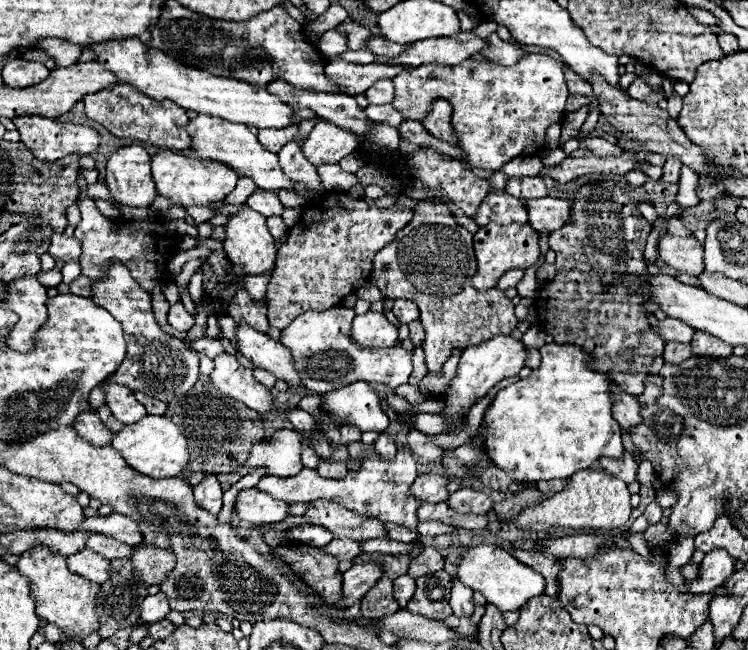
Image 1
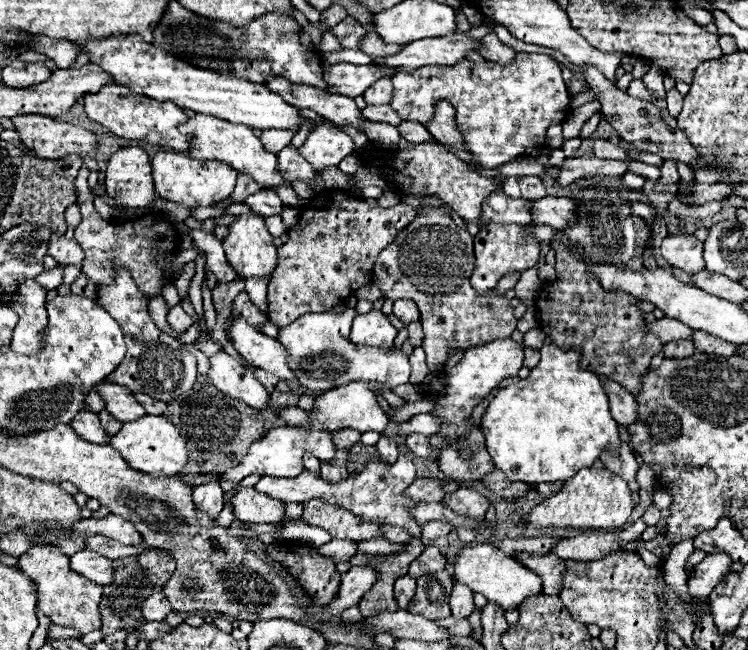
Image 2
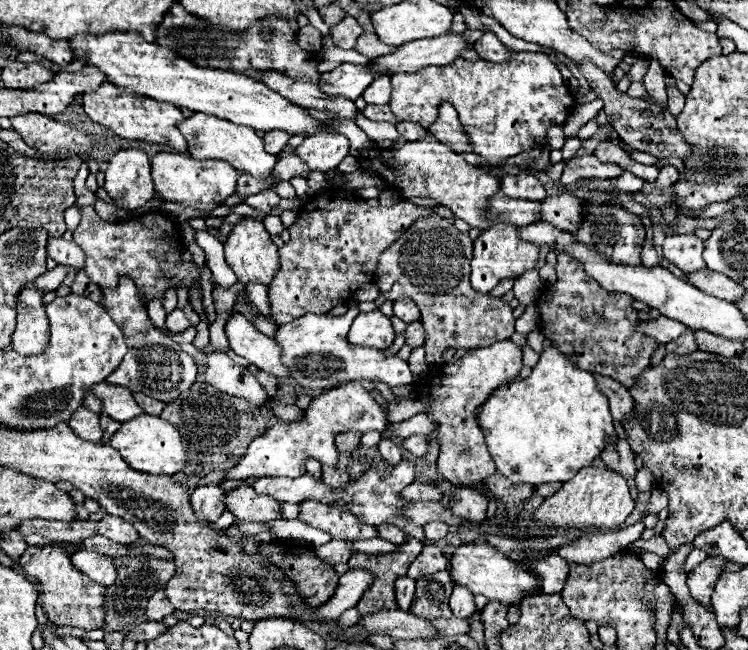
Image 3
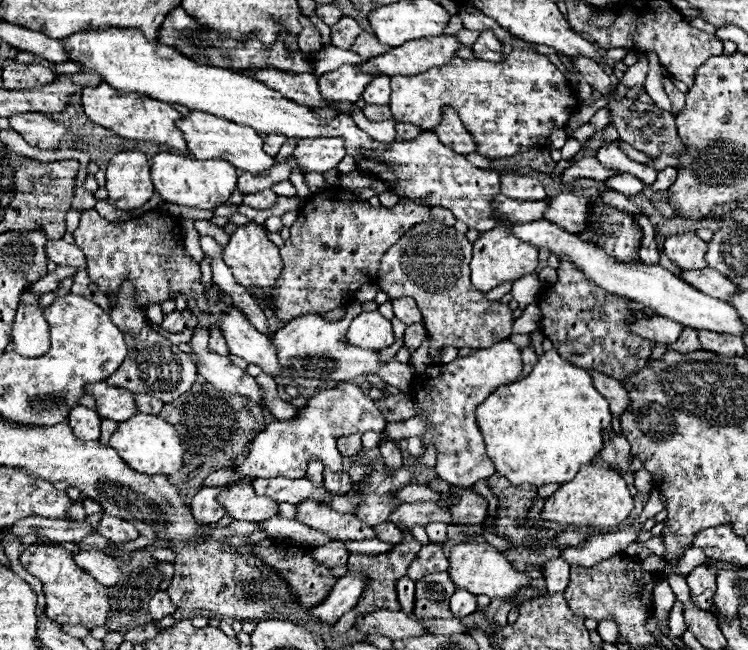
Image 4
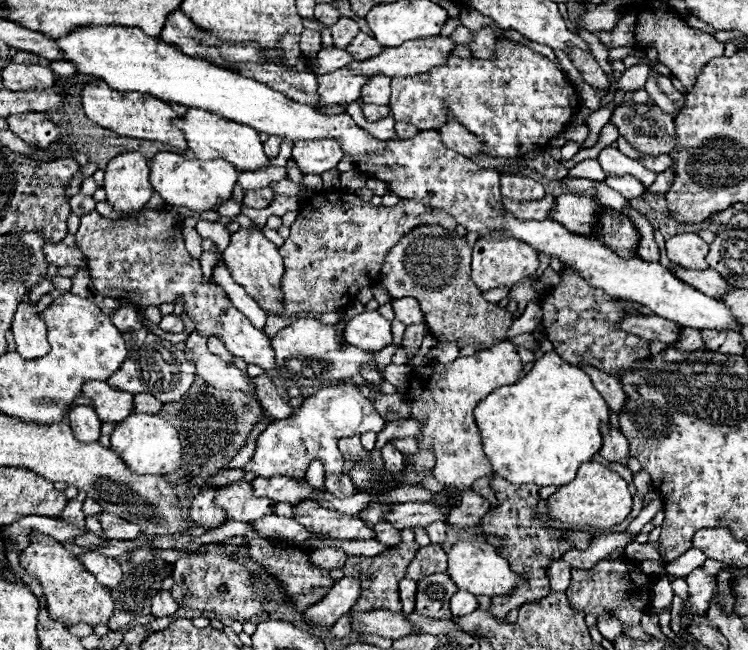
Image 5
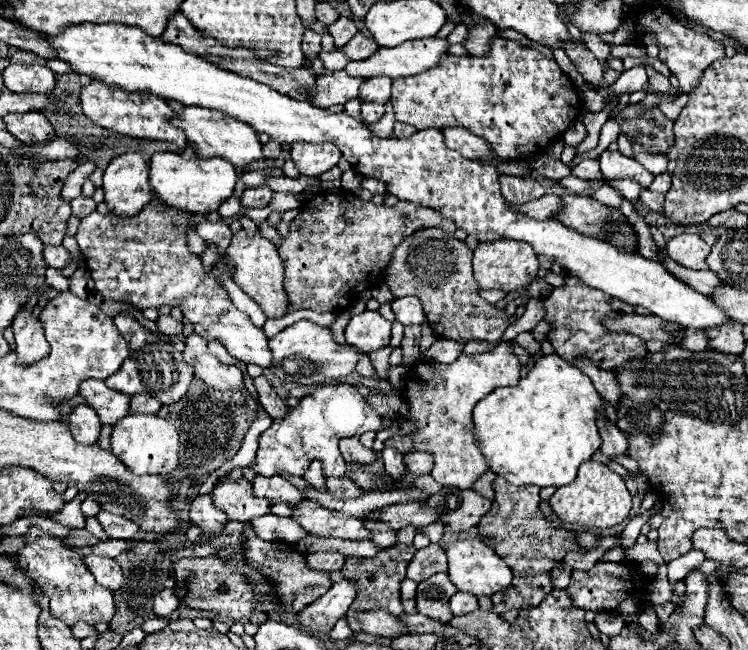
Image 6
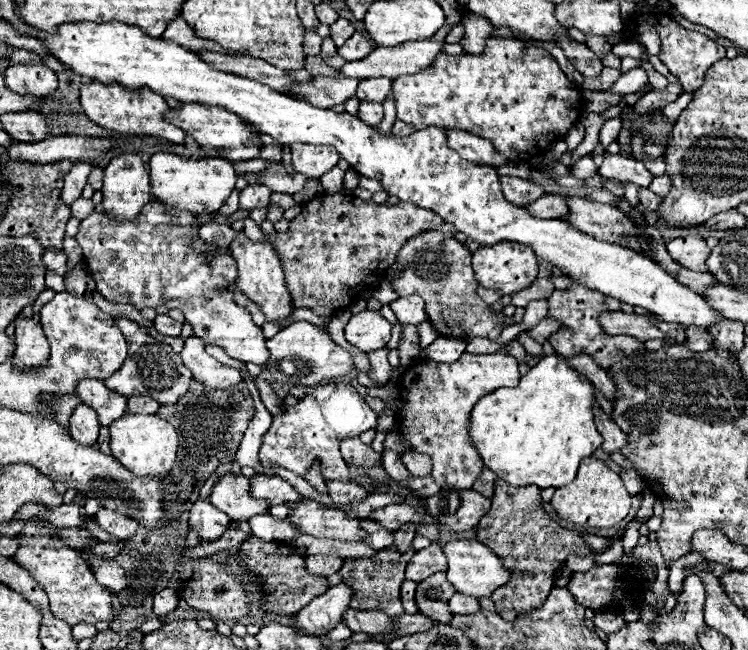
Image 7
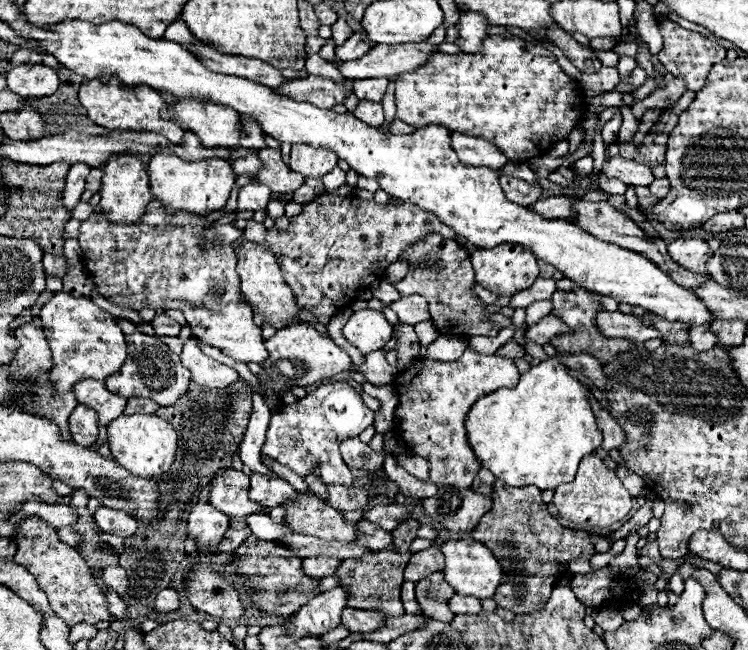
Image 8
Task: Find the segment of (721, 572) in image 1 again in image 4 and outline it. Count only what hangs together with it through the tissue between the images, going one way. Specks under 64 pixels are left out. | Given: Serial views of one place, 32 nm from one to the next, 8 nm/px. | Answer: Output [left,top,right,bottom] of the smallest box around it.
[688,564,716,610]

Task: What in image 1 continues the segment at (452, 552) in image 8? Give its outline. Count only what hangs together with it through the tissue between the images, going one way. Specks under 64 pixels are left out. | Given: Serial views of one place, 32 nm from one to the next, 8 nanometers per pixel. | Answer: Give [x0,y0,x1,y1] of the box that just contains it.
[456,544,544,612]

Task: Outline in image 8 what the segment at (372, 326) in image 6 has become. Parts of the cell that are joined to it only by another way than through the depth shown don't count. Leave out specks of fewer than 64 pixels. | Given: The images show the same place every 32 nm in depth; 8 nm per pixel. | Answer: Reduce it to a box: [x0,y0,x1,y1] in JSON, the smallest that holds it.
[342,310,392,354]

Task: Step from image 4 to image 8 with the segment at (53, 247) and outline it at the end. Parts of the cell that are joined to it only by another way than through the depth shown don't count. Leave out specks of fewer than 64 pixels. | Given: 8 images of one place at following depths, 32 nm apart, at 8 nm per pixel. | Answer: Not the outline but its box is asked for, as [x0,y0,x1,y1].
[44,254,64,278]

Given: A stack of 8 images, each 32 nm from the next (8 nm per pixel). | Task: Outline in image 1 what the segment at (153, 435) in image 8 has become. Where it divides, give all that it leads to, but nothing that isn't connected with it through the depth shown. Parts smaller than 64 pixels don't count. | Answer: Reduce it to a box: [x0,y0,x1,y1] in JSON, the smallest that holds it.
[112,414,188,478]

